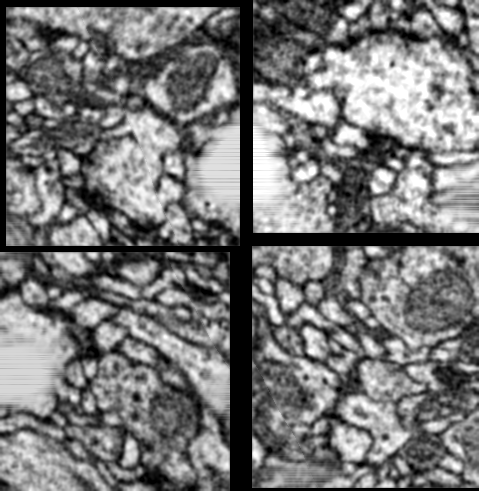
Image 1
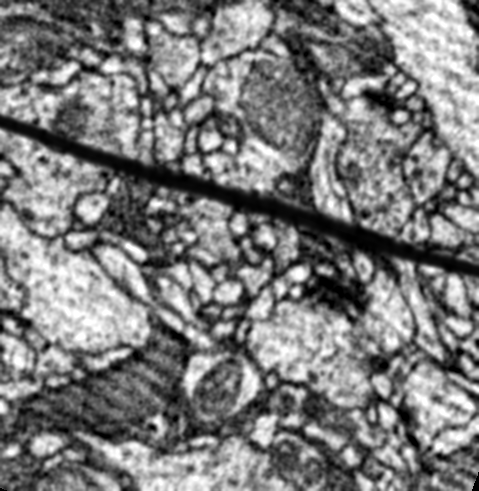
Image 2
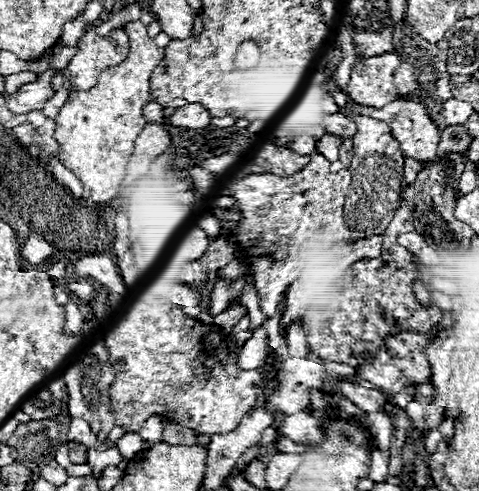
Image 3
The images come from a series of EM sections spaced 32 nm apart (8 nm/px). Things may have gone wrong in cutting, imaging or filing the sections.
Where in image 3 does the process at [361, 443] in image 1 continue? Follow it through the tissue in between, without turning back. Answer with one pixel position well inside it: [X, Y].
[420, 138]

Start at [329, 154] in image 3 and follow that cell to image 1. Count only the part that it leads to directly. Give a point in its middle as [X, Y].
[317, 348]

